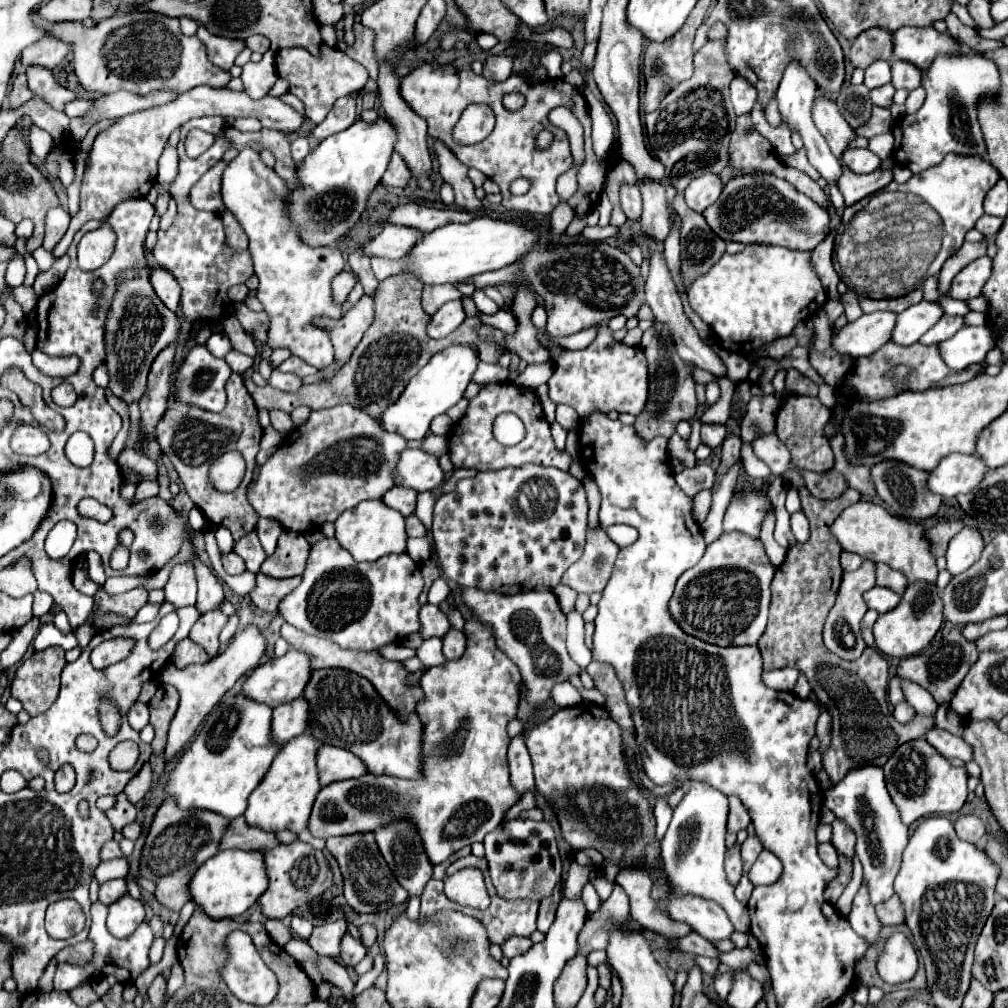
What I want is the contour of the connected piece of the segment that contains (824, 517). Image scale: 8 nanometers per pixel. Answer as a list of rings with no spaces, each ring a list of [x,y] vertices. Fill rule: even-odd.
[[[802,488],[800,500],[806,518],[810,520],[810,540],[806,544],[792,546],[786,554],[786,560],[778,566],[774,574],[774,580],[770,584],[770,620],[764,636],[758,642],[758,648],[764,658],[764,672],[780,670],[786,666],[798,668],[808,676],[812,692],[816,694],[820,704],[824,708],[830,708],[834,718],[832,744],[822,760],[832,786],[836,786],[844,778],[844,774],[856,766],[856,760],[866,760],[864,754],[872,754],[874,766],[884,766],[898,744],[914,738],[924,738],[924,732],[934,726],[934,714],[916,714],[914,720],[906,724],[896,722],[886,698],[888,662],[876,648],[866,648],[866,652],[854,662],[840,660],[836,654],[824,648],[824,620],[828,618],[828,610],[836,600],[836,592],[842,580],[842,548],[830,532],[830,526],[844,508],[860,500],[860,492],[856,492],[854,488],[846,488],[834,500],[820,500],[814,498],[806,488]]]

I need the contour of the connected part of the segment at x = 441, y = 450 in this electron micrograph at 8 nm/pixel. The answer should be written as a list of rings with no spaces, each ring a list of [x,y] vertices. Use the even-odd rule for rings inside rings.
[[[428,436],[426,440],[424,440],[424,444],[422,444],[422,450],[424,452],[430,452],[430,454],[434,454],[434,456],[442,456],[442,454],[446,454],[448,452],[448,440],[444,438],[444,436]]]

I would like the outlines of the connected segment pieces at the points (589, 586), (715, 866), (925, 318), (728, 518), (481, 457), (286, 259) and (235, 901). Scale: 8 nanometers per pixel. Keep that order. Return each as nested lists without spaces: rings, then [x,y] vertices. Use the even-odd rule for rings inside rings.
[[[602,526],[588,528],[584,556],[562,576],[562,584],[582,594],[602,592],[608,584],[620,548],[608,538]]]
[[[690,782],[690,790],[674,810],[668,832],[660,844],[664,874],[672,886],[674,896],[698,896],[714,900],[730,916],[738,932],[750,930],[748,908],[740,904],[734,896],[734,886],[728,882],[724,872],[724,836],[726,836],[726,816],[728,816],[728,798],[716,788],[704,782]]]
[[[922,300],[898,314],[892,340],[904,346],[910,346],[918,342],[922,334],[926,334],[942,316],[944,316],[944,310],[938,302]]]
[[[744,492],[742,500],[736,500],[728,506],[724,516],[724,530],[740,530],[750,536],[760,534],[760,524],[764,518],[764,512],[772,508],[770,502],[760,492]]]
[[[486,384],[486,388],[480,390],[476,398],[470,400],[470,406],[464,414],[464,418],[452,428],[448,434],[450,440],[450,458],[456,468],[474,468],[474,470],[500,470],[508,466],[524,466],[524,464],[538,464],[538,466],[554,466],[560,470],[568,470],[572,464],[572,458],[566,452],[556,450],[550,424],[544,418],[544,412],[540,408],[538,396],[532,390],[518,388],[514,384]],[[514,412],[522,418],[526,426],[526,438],[522,444],[516,446],[502,446],[492,436],[492,422],[498,414]]]
[[[244,148],[222,176],[224,206],[238,218],[250,240],[248,248],[260,280],[256,298],[270,318],[268,346],[286,348],[306,364],[322,370],[334,362],[334,348],[328,334],[312,328],[310,320],[314,316],[342,316],[342,304],[332,296],[332,280],[344,272],[346,260],[336,246],[314,248],[300,238],[300,228],[290,218],[290,194],[288,182],[274,168],[268,168],[254,148]]]
[[[222,850],[206,860],[192,878],[192,900],[212,918],[234,918],[246,912],[268,888],[264,854],[258,850]]]

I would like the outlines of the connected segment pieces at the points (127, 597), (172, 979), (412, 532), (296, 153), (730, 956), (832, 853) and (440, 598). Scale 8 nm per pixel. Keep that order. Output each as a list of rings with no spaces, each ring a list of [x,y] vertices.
[[[134,588],[124,594],[116,594],[116,596],[108,596],[104,590],[100,590],[94,596],[94,600],[96,600],[96,612],[90,616],[90,620],[94,616],[104,614],[104,612],[116,612],[116,614],[124,614],[128,618],[134,618],[136,612],[148,602],[148,590]]]
[[[177,960],[173,966],[170,977],[167,979],[166,1001],[172,997],[174,992],[184,983],[184,971],[183,968],[180,967],[180,962]]]
[[[410,514],[406,518],[406,532],[408,532],[408,536],[414,536],[414,538],[422,538],[426,534],[426,528],[422,526],[422,522],[418,520],[416,514]]]
[[[298,136],[298,138],[292,138],[292,158],[300,164],[310,152],[310,144],[308,144],[308,138],[304,136]]]
[[[750,946],[748,948],[734,948],[728,954],[720,954],[720,962],[724,962],[726,966],[750,966],[752,962],[766,966],[760,950],[752,950]]]
[[[830,842],[818,844],[818,854],[826,866],[832,866],[832,868],[838,866],[838,856],[836,856],[836,850]]]
[[[438,578],[438,580],[432,584],[430,592],[428,592],[428,602],[432,602],[432,604],[442,604],[442,602],[446,600],[448,592],[450,592],[450,588],[448,588],[446,580],[444,580],[444,578]]]

